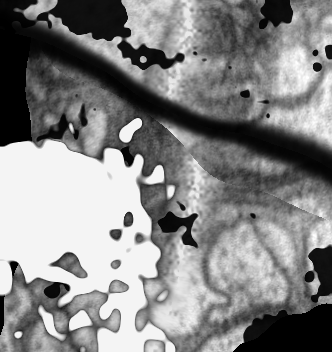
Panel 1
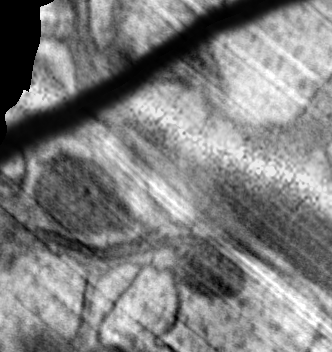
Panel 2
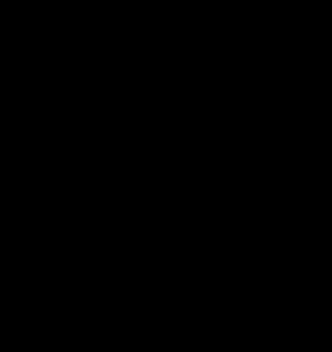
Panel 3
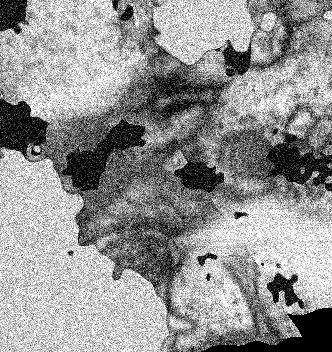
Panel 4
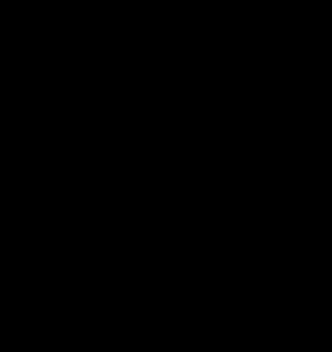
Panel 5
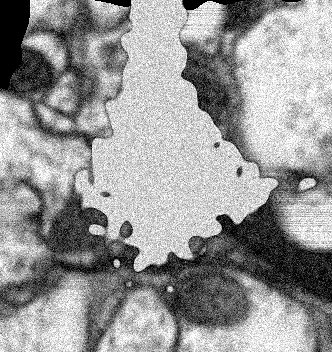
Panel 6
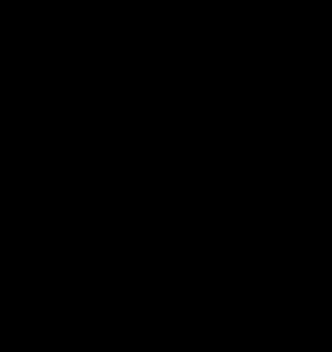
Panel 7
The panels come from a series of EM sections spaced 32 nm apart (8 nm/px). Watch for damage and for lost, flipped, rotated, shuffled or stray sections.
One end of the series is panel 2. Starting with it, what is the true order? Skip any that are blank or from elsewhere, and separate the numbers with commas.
2, 1, 6, 4

